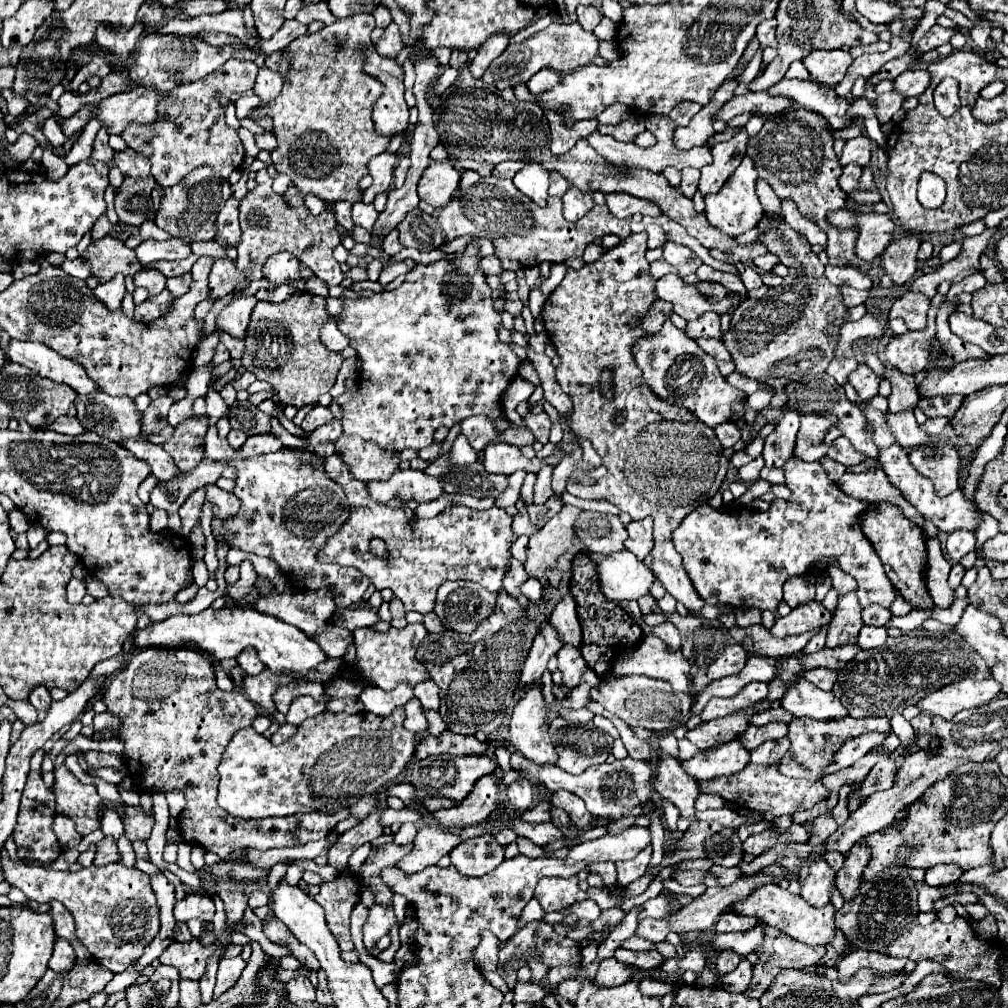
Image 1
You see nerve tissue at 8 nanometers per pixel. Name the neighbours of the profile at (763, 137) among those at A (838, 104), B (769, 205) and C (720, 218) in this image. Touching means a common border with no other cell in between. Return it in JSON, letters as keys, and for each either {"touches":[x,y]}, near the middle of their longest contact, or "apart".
{"A":{"touches":[815,112]},"B":{"touches":[770,186]},"C":{"touches":[754,164]}}

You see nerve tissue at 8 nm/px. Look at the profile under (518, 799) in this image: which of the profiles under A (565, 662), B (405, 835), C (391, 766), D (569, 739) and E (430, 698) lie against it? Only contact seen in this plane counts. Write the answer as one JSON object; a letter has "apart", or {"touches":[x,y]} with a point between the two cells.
{"A":"apart","B":"apart","C":"apart","D":"apart","E":"apart"}

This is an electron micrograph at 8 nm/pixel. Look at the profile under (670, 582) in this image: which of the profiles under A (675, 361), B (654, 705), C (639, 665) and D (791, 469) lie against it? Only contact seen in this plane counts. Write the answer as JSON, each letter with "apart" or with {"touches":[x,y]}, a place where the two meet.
{"A":{"touches":[659,396]},"B":"apart","C":"apart","D":{"touches":[681,557]}}

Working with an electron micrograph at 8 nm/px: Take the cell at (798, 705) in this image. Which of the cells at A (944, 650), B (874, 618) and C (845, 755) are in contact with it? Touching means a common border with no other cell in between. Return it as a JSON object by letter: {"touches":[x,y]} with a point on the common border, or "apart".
{"A":{"touches":[841,702]},"B":"apart","C":"apart"}

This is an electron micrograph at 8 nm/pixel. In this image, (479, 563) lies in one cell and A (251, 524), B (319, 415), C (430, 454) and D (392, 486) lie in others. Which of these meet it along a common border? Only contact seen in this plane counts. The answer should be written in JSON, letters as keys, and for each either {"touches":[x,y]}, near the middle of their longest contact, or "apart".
{"A":{"touches":[339,528]},"B":"apart","C":"apart","D":{"touches":[371,497]}}

